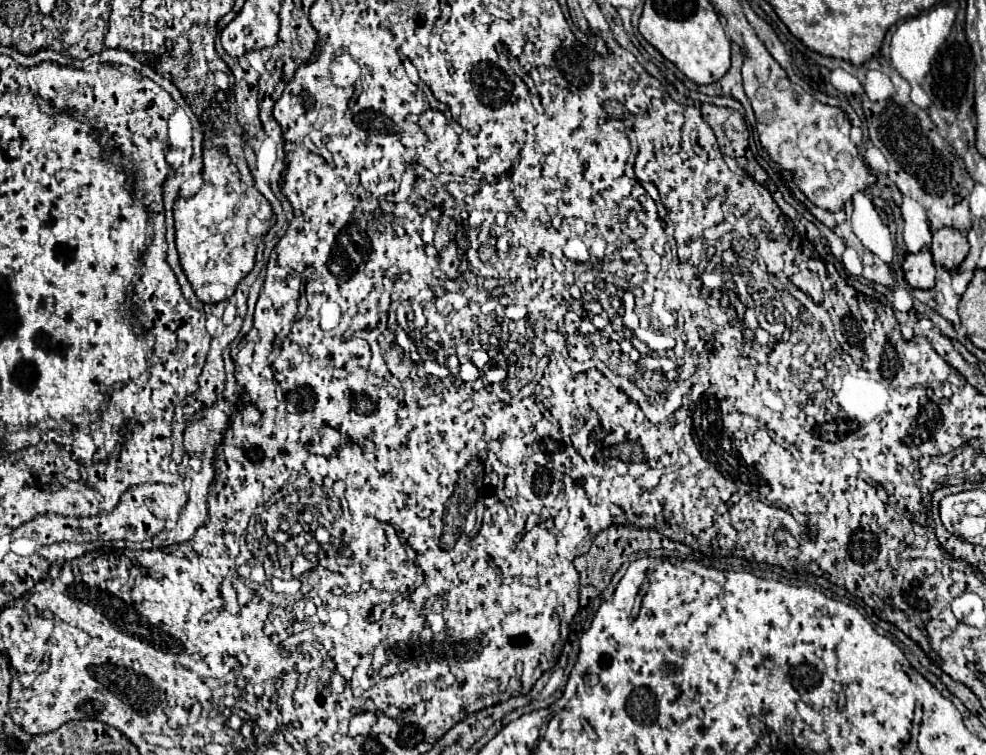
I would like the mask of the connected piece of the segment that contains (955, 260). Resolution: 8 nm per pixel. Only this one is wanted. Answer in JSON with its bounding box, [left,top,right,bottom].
[932,227,970,269]

